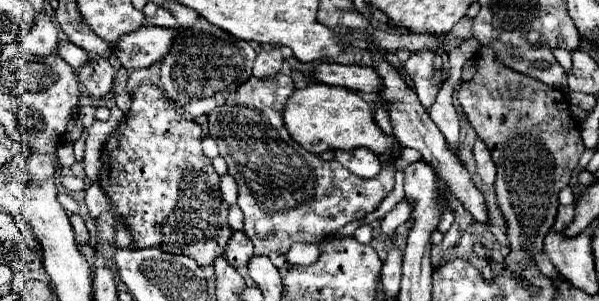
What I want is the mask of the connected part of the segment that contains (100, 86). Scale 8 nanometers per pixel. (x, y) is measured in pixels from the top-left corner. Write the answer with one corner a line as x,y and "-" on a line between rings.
94,58
90,60
88,66
78,70
78,78
82,80
90,98
96,104
100,104
100,100
104,100
112,92
114,76
116,76
116,70
112,68
108,58

